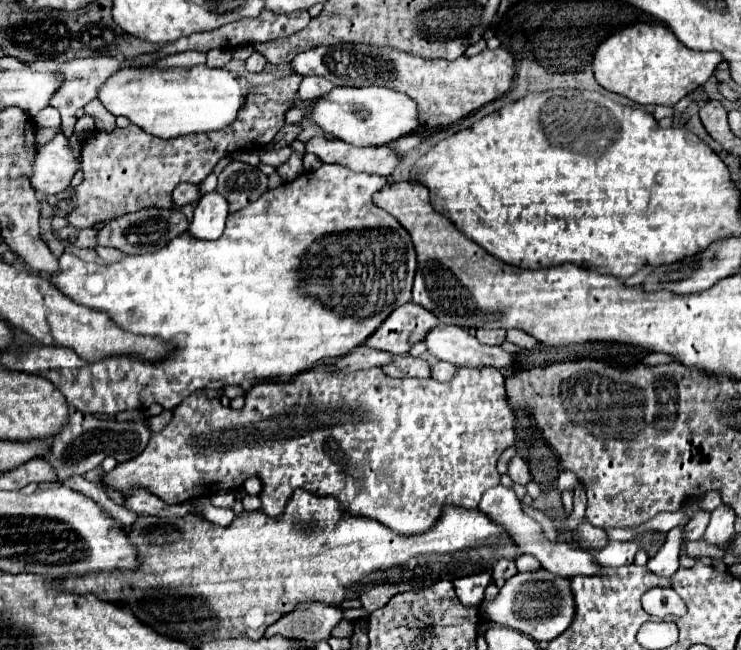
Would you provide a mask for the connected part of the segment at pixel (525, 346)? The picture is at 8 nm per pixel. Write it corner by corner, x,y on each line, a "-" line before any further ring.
507,330
507,342
511,342
521,350
531,350
537,344
537,340
523,330

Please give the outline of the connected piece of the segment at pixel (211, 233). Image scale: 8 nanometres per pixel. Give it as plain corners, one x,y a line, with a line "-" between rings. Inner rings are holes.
207,192
199,198
193,222
189,226
189,234
203,240
217,240
223,234
227,216
229,204
225,202
225,198
221,198
221,194
217,192

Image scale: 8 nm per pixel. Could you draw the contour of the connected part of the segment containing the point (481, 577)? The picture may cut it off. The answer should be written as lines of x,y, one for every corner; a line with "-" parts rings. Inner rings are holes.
485,570
485,574
471,574
469,578
455,578
453,586
455,586
457,598
465,606
473,606
473,604
481,604
483,592
489,582
491,582
491,570

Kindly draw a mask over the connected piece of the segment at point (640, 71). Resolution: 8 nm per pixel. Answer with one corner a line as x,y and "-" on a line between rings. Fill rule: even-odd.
635,24
625,30
625,36
627,42
621,34
615,34
597,48
593,58
593,72
603,88
637,104
673,106
703,86
723,62
717,52
689,50
669,28
661,24

